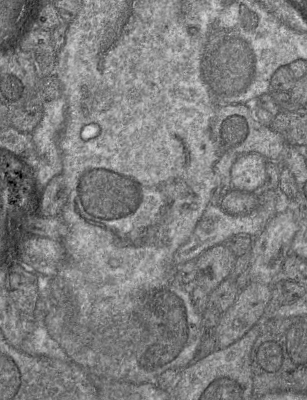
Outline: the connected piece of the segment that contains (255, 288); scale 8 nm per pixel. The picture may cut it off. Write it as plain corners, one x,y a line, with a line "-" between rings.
249,282
240,290
213,330
217,348
236,342
260,321
271,295
272,286
258,282

